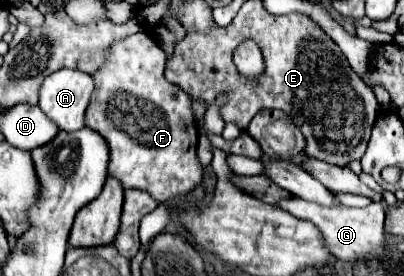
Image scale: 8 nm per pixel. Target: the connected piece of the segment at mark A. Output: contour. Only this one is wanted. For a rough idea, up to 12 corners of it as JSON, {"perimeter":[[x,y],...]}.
{"perimeter":[[60,69],[38,107],[62,131],[84,127],[94,89],[88,73]]}

